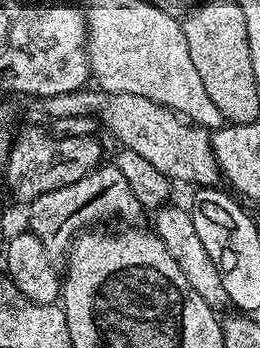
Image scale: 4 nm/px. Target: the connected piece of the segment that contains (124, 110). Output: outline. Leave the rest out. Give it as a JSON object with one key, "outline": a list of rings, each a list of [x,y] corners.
{"outline":[[[90,86],[81,88],[68,94],[56,94],[55,96],[42,96],[42,104],[34,104],[38,112],[58,112],[58,118],[67,118],[69,115],[89,115],[100,121],[101,127],[110,128],[114,136],[118,136],[119,145],[128,150],[136,150],[146,161],[152,162],[160,174],[164,174],[171,182],[178,180],[182,184],[194,184],[198,188],[209,188],[217,185],[220,180],[218,163],[214,157],[214,151],[210,149],[211,133],[207,129],[189,123],[171,108],[165,108],[148,98],[137,94],[108,93],[99,91],[98,88]]]}

